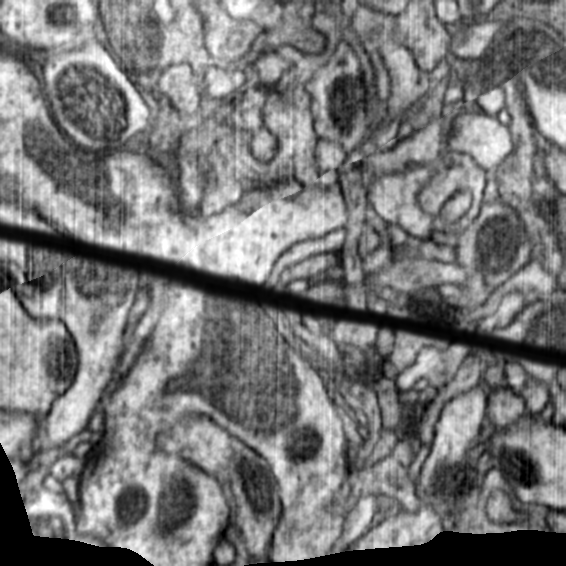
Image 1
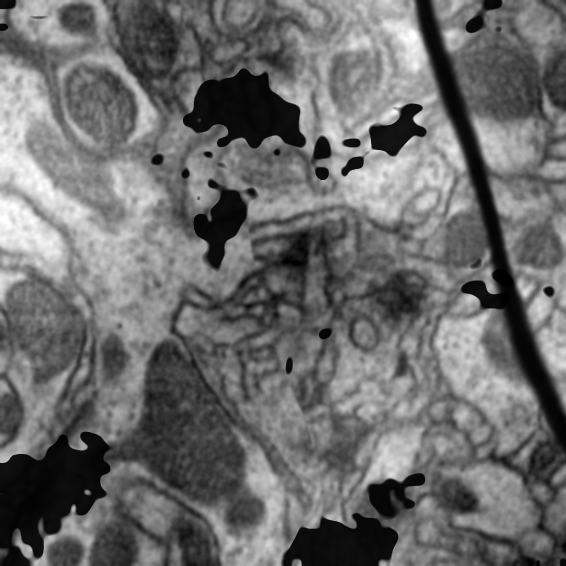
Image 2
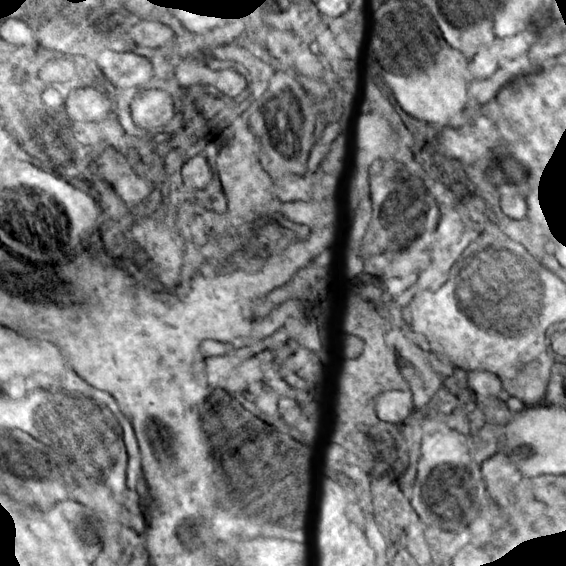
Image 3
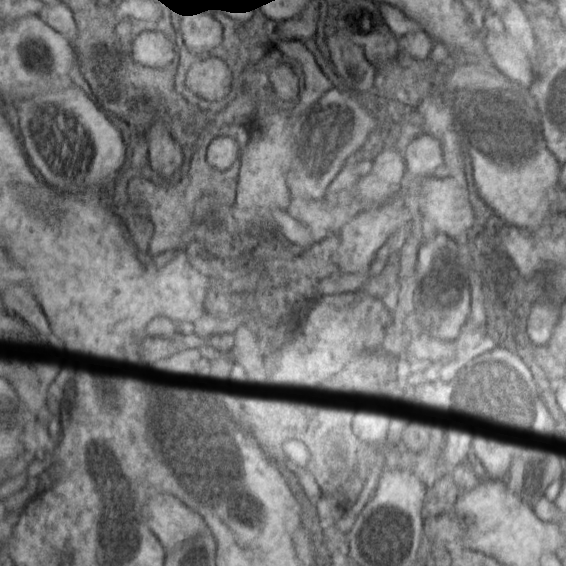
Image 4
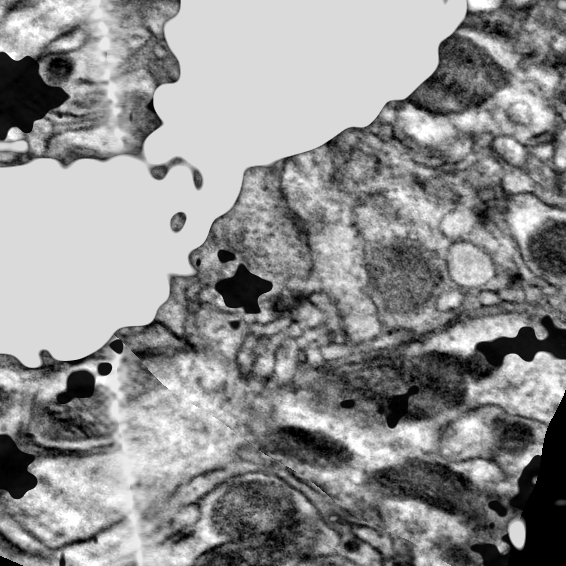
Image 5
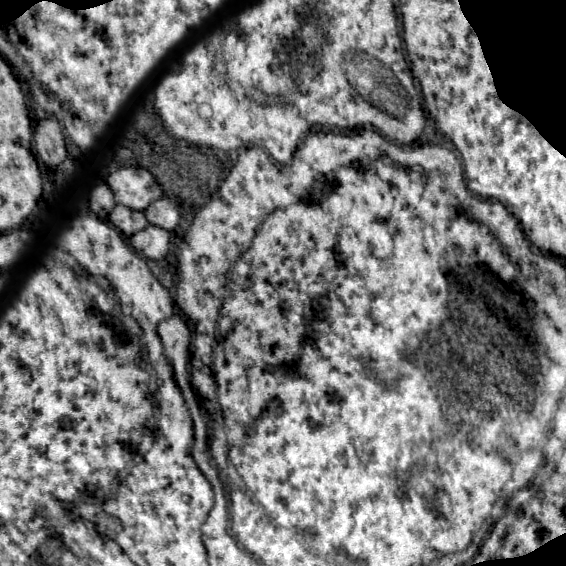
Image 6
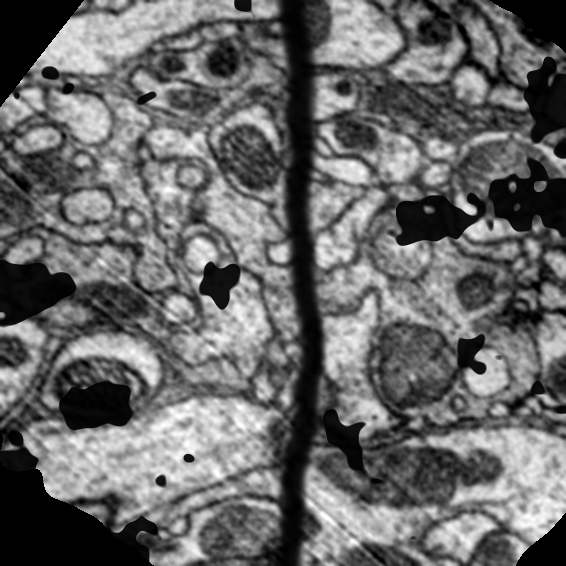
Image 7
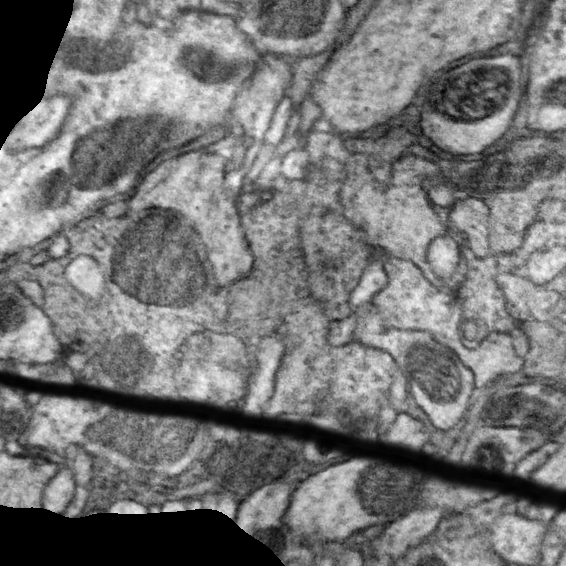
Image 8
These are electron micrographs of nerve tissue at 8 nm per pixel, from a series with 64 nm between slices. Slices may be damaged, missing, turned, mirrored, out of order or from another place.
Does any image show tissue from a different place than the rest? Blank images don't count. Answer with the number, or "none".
6

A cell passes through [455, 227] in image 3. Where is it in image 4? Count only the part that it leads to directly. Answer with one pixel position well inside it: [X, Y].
[478, 303]

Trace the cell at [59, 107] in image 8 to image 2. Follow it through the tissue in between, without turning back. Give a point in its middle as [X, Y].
[157, 514]

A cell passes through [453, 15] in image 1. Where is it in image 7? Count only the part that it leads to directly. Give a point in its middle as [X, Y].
[226, 29]

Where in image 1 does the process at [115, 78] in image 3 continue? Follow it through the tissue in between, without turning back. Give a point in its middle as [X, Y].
[242, 4]

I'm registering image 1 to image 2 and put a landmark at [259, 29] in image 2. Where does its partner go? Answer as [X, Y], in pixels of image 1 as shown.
[257, 59]

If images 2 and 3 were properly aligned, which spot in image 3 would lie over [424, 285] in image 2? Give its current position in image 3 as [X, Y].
[380, 281]

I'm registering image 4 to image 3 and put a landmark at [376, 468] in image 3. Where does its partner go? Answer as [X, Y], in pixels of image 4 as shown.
[330, 485]

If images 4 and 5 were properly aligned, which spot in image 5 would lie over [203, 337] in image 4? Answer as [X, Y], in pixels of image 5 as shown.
[273, 317]

